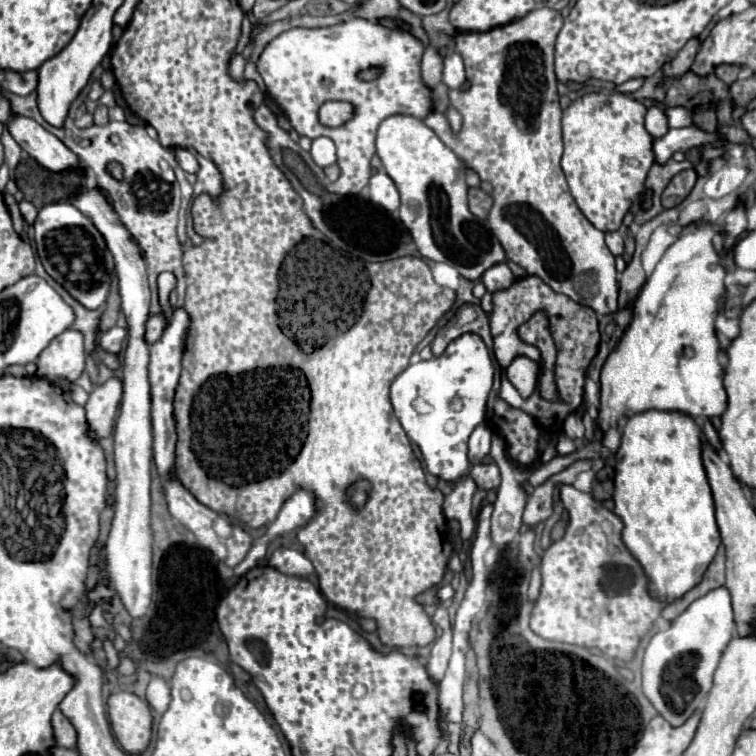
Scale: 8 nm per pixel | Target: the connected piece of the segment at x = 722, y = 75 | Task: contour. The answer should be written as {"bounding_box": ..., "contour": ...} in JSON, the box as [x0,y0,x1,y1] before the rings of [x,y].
{"bounding_box":[714,64,740,86],"contour":[[[720,64],[718,68],[714,68],[714,74],[728,86],[736,80],[738,72],[740,72],[740,66],[734,66],[734,64]]]}

